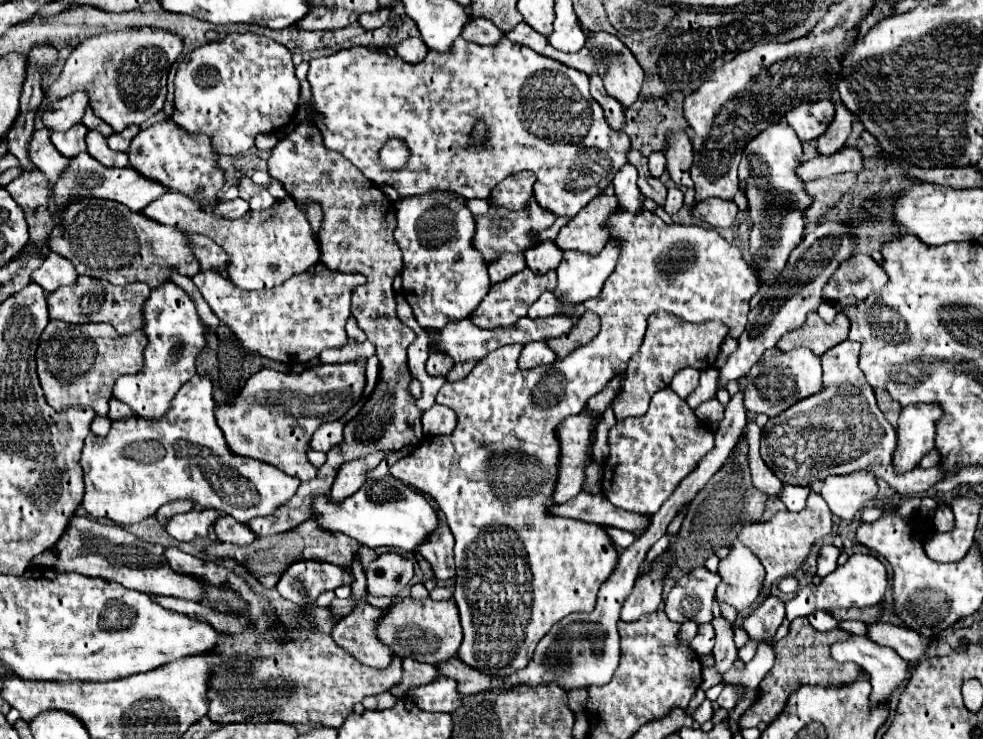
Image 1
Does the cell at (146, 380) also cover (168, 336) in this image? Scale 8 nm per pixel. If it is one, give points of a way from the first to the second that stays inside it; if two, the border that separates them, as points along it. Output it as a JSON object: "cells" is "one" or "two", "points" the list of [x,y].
{"cells":"one","points":[[162,358]]}

